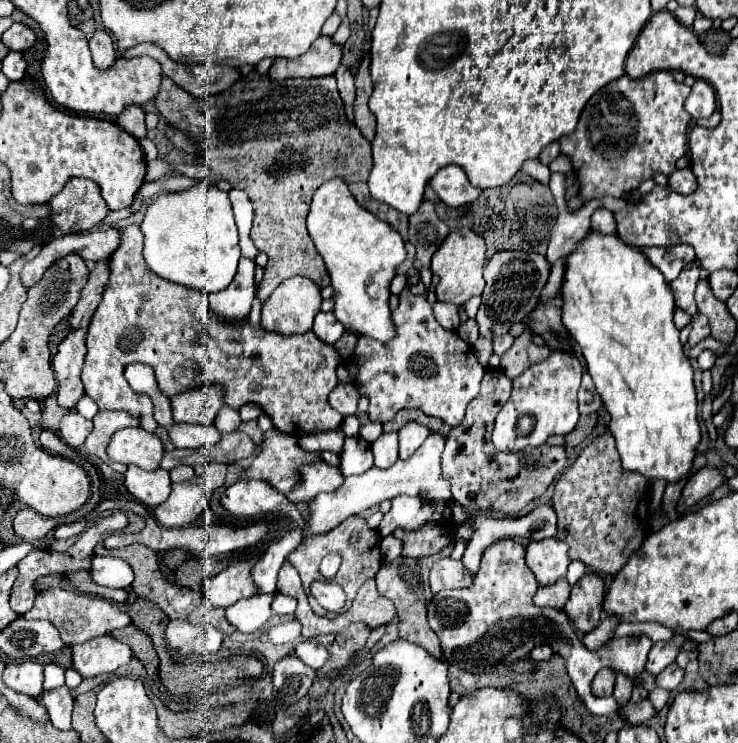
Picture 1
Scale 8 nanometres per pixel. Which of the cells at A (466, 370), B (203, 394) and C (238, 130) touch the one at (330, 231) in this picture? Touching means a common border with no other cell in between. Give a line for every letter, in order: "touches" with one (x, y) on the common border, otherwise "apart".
A: touches (377, 338)
B: apart
C: touches (358, 204)

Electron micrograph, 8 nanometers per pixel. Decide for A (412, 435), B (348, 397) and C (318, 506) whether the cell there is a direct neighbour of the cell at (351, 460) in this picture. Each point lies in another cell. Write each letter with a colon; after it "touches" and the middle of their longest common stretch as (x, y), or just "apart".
A: apart
B: apart
C: touches (359, 473)

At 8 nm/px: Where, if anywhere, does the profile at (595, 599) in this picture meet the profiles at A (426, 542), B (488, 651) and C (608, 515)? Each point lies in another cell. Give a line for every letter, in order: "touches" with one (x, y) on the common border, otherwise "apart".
A: apart
B: touches (569, 620)
C: touches (596, 571)

